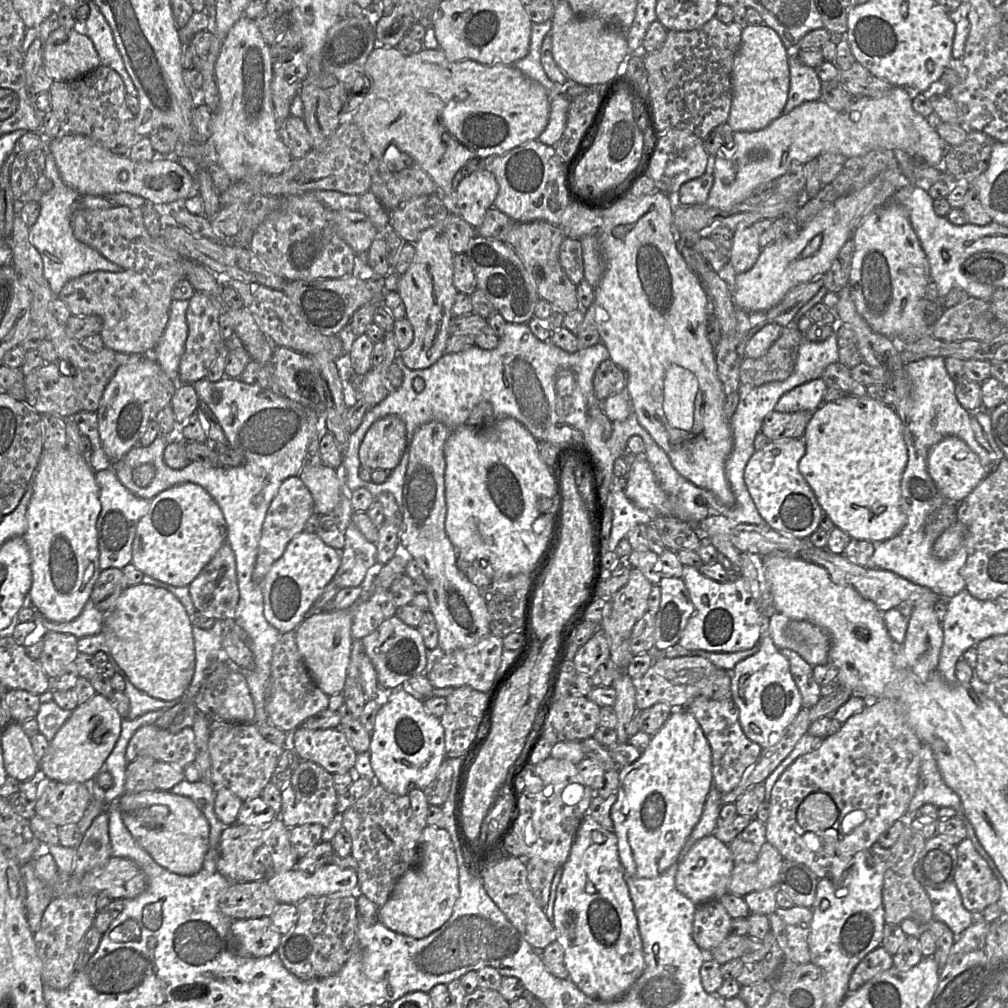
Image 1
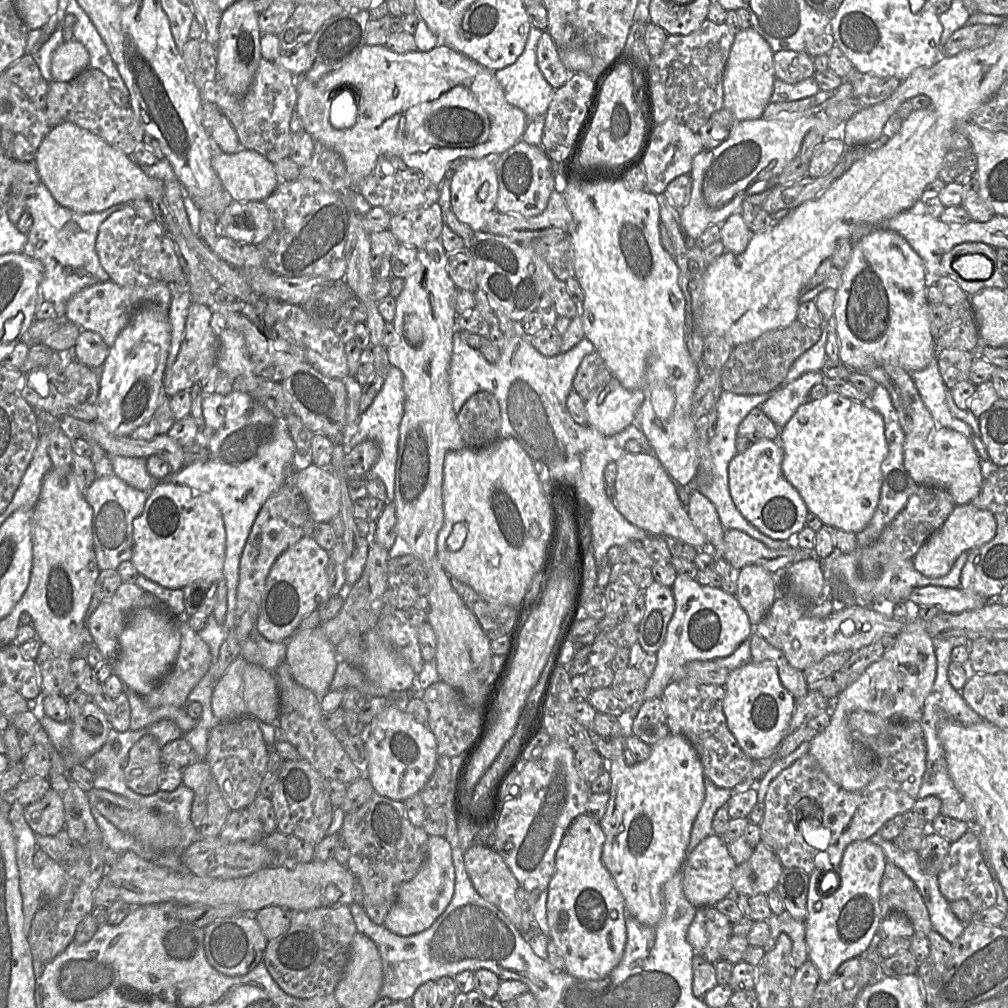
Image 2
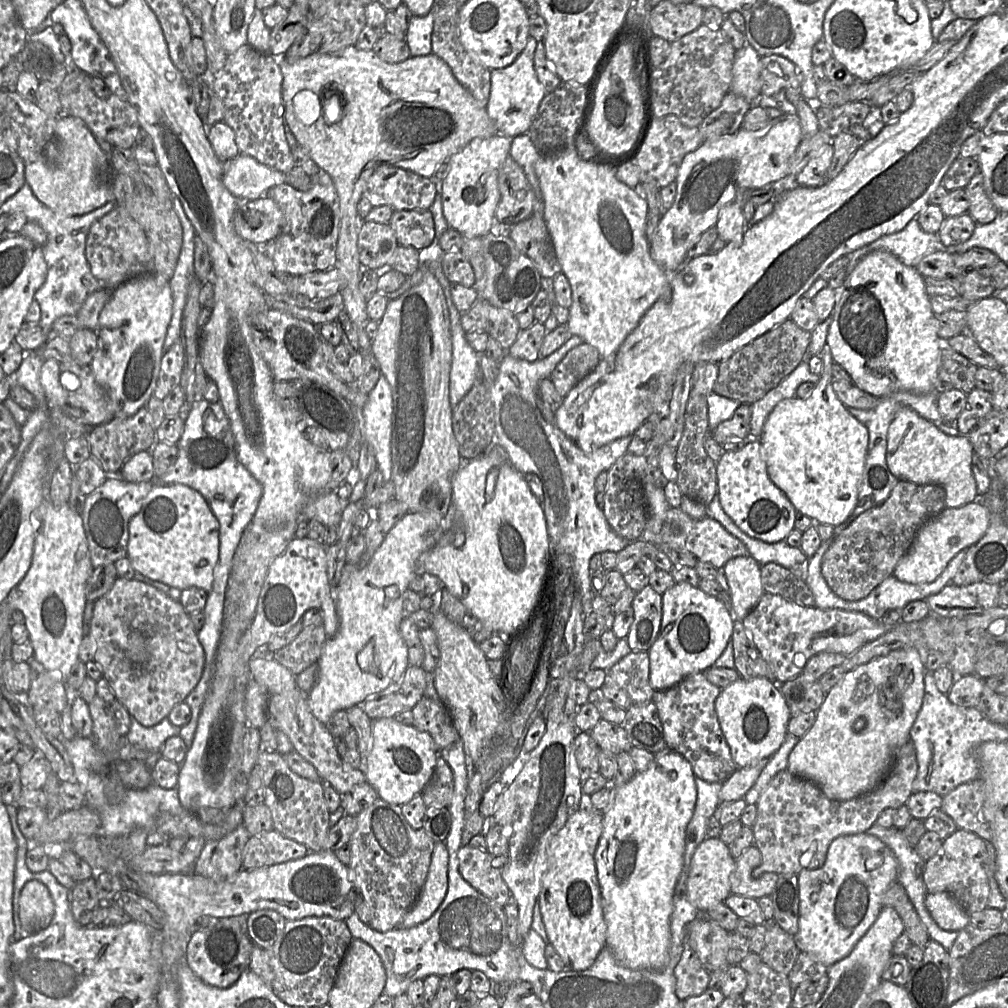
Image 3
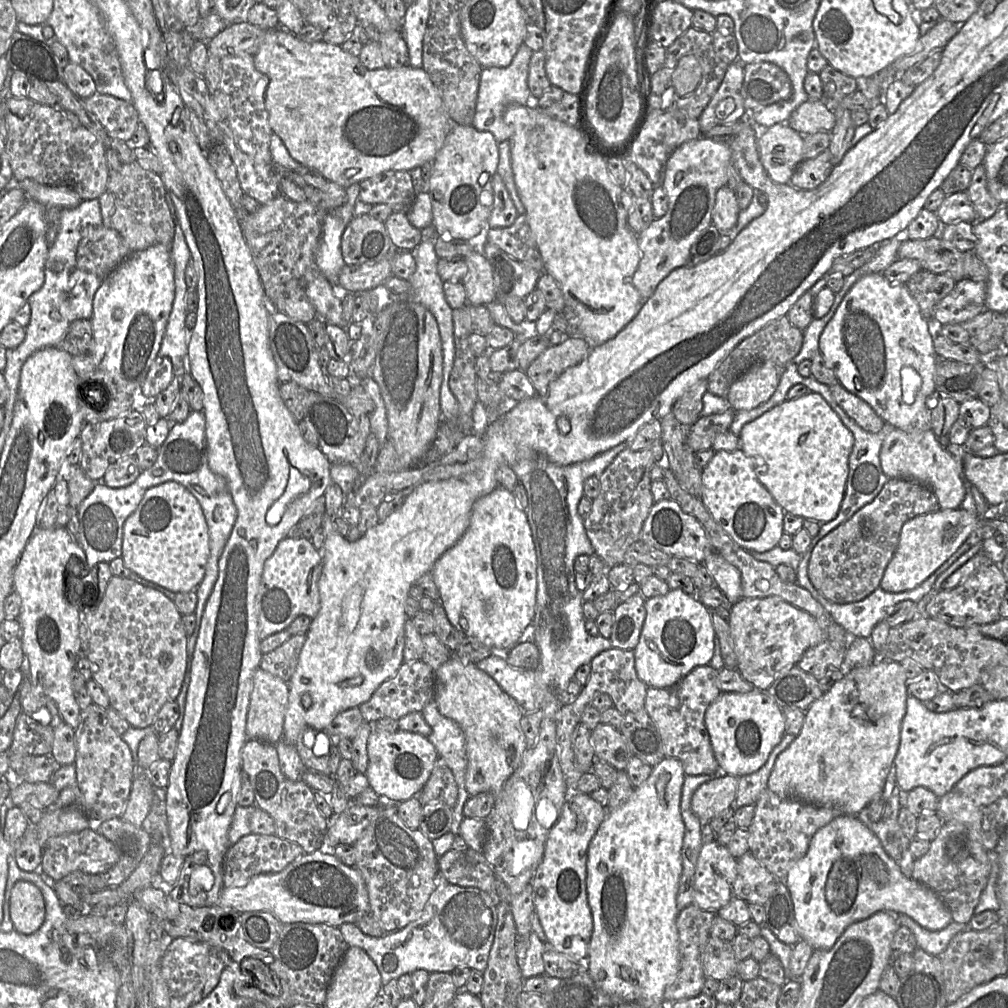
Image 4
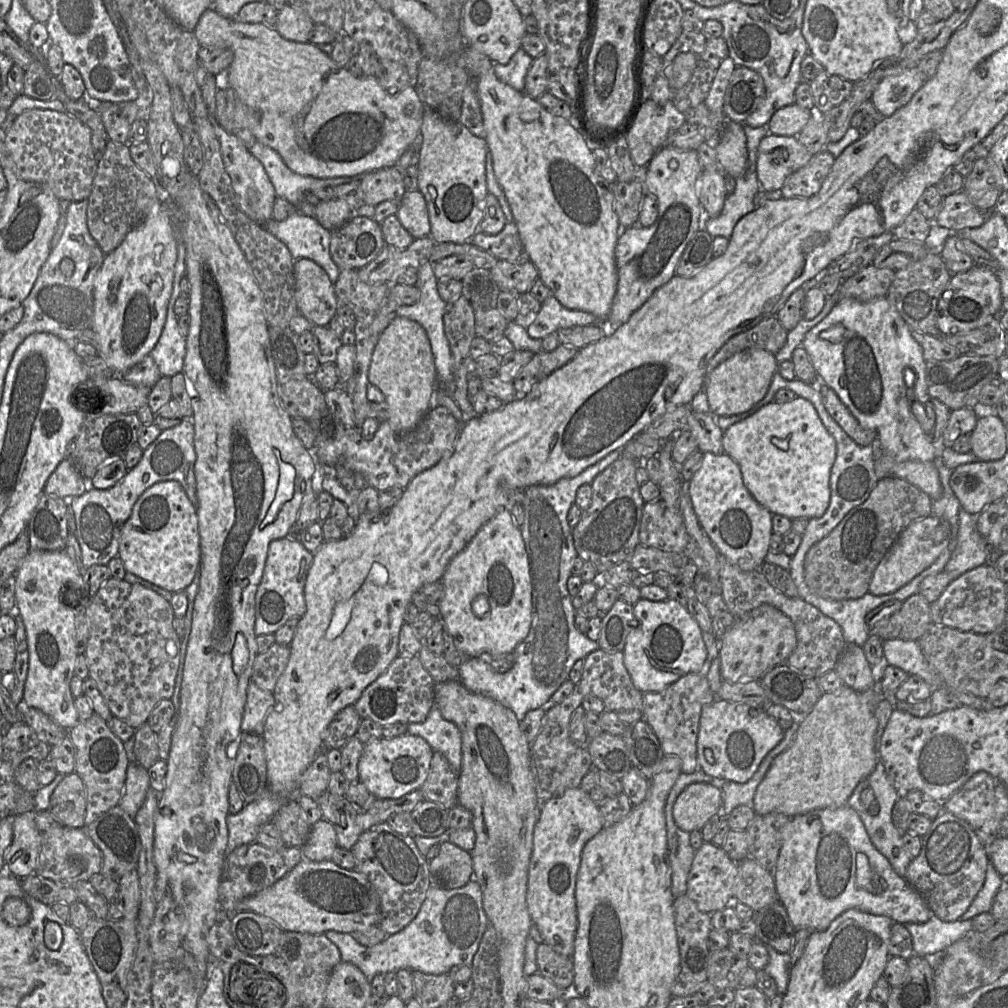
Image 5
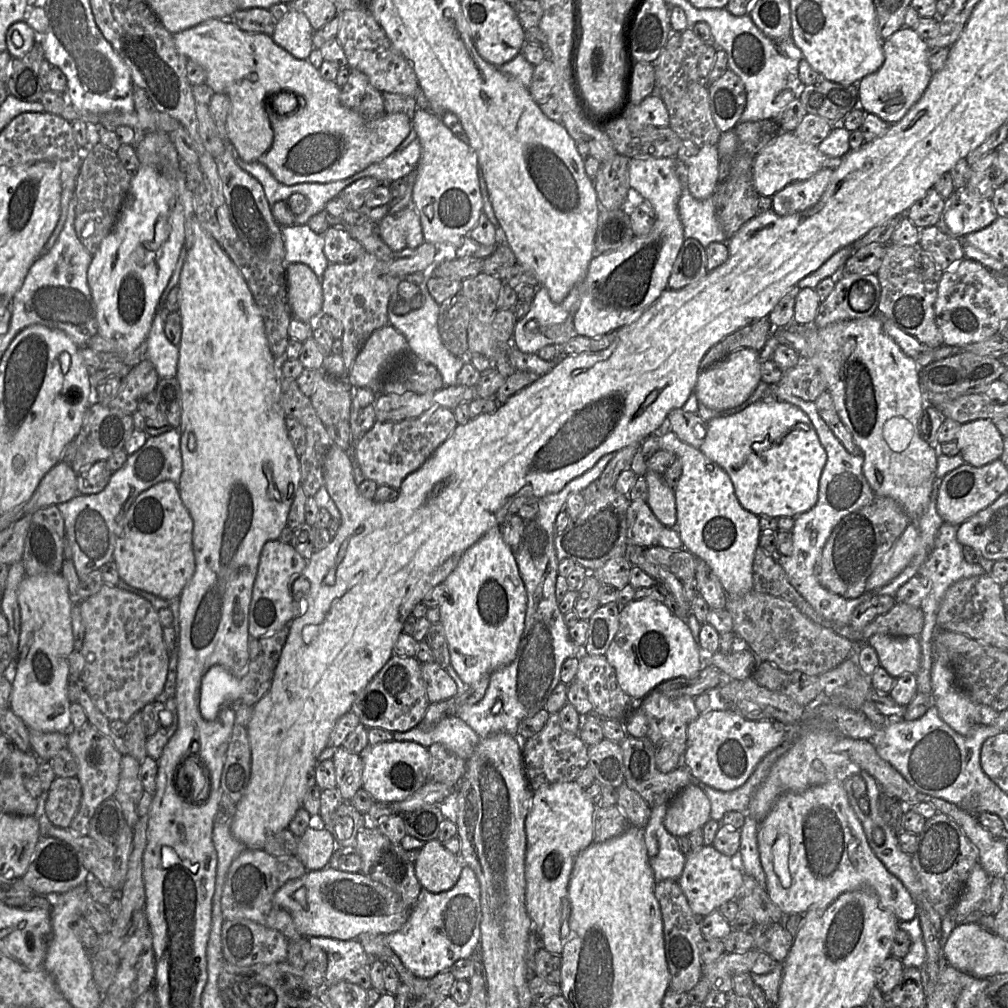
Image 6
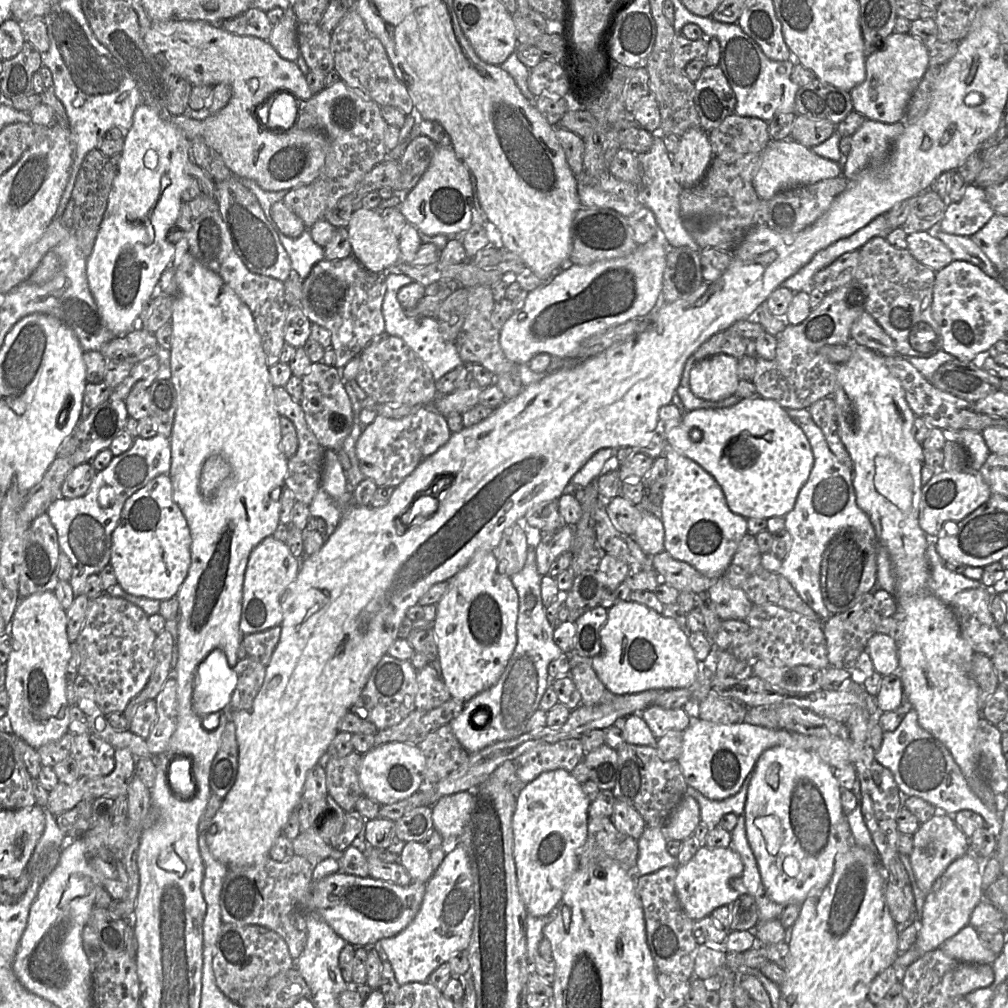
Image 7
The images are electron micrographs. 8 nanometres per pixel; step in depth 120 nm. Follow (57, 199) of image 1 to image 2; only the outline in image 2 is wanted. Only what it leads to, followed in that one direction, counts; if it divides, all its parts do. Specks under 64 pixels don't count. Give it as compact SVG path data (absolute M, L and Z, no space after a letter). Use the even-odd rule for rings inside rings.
M41 181L25 199L25 211L32 216L32 225L26 233L28 243L25 251L39 260L44 267L40 299L53 303L60 314L64 314L66 302L75 293L109 280L95 249L98 227L108 216L126 205L129 204L115 204L100 212L75 212L61 206Z

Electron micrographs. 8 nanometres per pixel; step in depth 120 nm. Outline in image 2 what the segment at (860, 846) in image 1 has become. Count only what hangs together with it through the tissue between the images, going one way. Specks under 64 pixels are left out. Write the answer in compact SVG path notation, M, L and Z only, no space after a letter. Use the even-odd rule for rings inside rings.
M858 710L852 712L848 718L849 728L853 730L853 740L856 742L867 743L867 745L872 749L876 758L877 758L877 774L874 779L864 788L858 791L850 792L843 789L841 786L833 782L828 775L824 772L820 764L818 763L817 759L812 756L811 754L807 753L796 760L791 766L784 769L769 785L765 799L765 810L764 815L760 826L760 836L761 841L764 842L767 847L777 856L778 860L780 861L781 865L784 868L791 868L797 867L804 870L808 875L813 873L814 871L824 871L826 873L834 873L836 875L836 880L838 881L837 871L840 866L843 853L845 848L852 842L855 841L862 841L862 840L869 840L875 833L879 831L882 825L893 818L896 815L902 815L907 811L911 811L913 805L915 804L916 800L918 800L918 792L920 786L922 784L923 775L926 769L926 745L923 736L922 727L920 721L915 720L890 720L888 718L882 717L880 715L870 713L867 711ZM803 798L809 798L815 801L822 810L821 819L808 819L804 818L801 813L801 806L800 800Z

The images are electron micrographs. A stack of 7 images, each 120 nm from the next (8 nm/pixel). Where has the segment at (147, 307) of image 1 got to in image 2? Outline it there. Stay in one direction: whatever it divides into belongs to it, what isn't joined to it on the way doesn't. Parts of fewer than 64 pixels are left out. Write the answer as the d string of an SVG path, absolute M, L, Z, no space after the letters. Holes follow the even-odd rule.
M107 280L85 287L75 293L64 306L64 316L78 325L81 330L89 330L100 335L110 348L139 307L146 304L157 304L164 309L169 309L171 298L168 284L164 281L120 286Z

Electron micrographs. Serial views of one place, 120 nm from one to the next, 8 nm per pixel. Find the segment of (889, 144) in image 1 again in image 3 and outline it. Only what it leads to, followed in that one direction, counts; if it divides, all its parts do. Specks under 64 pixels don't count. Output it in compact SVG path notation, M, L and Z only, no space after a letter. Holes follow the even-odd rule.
M788 116L783 121L760 130L747 131L740 128L736 133L722 136L715 141L704 141L696 150L688 153L684 157L675 179L677 193L674 203L661 216L657 233L650 242L652 258L667 273L676 273L678 267L687 259L687 249L702 233L716 225L720 209L729 203L734 203L738 190L761 189L788 177L789 161L802 140L799 118Z

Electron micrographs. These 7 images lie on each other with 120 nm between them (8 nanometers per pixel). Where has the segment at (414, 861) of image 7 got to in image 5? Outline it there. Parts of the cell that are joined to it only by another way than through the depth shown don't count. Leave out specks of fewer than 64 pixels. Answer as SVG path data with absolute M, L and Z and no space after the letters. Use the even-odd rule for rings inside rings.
M450 842L439 844L438 854L428 861L432 885L448 890L466 885L473 874L470 852Z

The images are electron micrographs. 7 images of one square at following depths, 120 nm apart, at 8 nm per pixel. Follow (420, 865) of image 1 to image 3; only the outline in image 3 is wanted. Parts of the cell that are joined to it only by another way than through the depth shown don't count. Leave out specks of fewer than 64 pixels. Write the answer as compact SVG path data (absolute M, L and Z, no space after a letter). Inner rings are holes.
M444 842L434 843L423 888L398 927L411 928L428 920L441 905L448 889L449 854Z

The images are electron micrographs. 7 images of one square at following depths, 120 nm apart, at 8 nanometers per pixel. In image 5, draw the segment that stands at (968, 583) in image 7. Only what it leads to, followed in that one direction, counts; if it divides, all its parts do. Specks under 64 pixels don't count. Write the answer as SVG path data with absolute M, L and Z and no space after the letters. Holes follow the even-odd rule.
M963 509L959 512L956 545L943 570L955 579L969 570L989 564L986 562L989 547L986 539L977 530L977 516L978 514L969 514Z

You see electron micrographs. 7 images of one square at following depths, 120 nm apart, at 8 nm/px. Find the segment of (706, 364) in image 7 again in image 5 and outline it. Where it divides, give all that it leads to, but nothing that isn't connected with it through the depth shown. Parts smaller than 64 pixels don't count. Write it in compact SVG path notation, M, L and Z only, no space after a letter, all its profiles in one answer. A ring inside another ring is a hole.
M748 348L706 373L703 391L707 395L710 413L731 416L749 410L767 393L778 364L774 354L760 348Z

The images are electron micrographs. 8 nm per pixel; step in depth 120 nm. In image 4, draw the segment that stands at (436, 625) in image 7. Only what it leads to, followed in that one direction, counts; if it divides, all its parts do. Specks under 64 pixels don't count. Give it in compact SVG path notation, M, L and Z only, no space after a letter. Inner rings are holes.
M498 486L477 499L465 532L435 561L430 572L451 624L467 637L492 648L493 655L504 657L532 624L537 599L537 558L532 532L527 514L518 508L514 494Z

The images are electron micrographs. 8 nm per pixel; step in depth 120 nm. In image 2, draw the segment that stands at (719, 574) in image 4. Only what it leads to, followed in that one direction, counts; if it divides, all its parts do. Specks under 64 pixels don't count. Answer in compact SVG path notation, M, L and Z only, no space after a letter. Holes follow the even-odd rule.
M757 565L741 568L737 572L735 596L748 615L752 631L755 631L756 625L777 599L773 575Z

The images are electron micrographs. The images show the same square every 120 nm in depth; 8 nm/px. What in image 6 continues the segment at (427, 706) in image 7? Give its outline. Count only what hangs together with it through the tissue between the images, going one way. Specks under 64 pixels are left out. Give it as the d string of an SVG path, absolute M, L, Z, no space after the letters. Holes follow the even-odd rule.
M435 661L421 663L429 703L438 703L457 695L457 685L452 677Z

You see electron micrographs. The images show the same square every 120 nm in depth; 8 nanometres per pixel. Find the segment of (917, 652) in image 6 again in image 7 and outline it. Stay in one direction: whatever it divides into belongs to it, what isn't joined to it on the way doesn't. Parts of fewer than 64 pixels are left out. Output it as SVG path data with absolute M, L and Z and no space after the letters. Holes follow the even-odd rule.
M886 634L873 635L865 651L871 657L874 670L881 676L896 674L899 668L898 650L895 640Z

